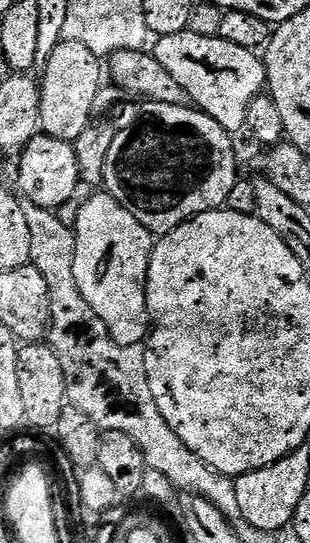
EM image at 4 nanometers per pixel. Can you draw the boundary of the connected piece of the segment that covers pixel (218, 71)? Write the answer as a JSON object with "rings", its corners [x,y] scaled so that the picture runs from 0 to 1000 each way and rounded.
{"rings":[[[606,57],[516,68],[497,83],[494,103],[506,116],[545,131],[626,199],[674,212],[716,238],[787,236],[800,193],[839,177],[835,169],[852,169],[861,155],[848,114],[813,92],[729,77],[706,66],[665,68]]]}

